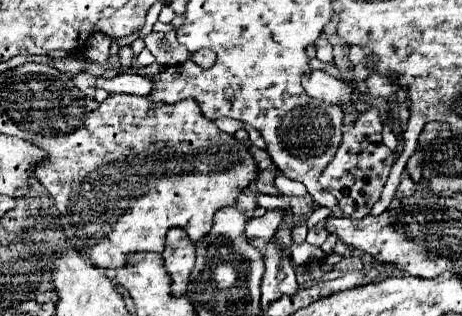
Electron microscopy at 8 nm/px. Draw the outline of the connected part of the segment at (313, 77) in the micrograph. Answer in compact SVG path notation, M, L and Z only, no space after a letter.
M313 70L305 82L303 82L303 88L309 96L313 98L323 98L327 102L333 102L333 104L339 104L339 102L349 102L351 96L353 96L353 88L343 82L343 80L337 80L333 76L329 76L327 72L323 70Z

